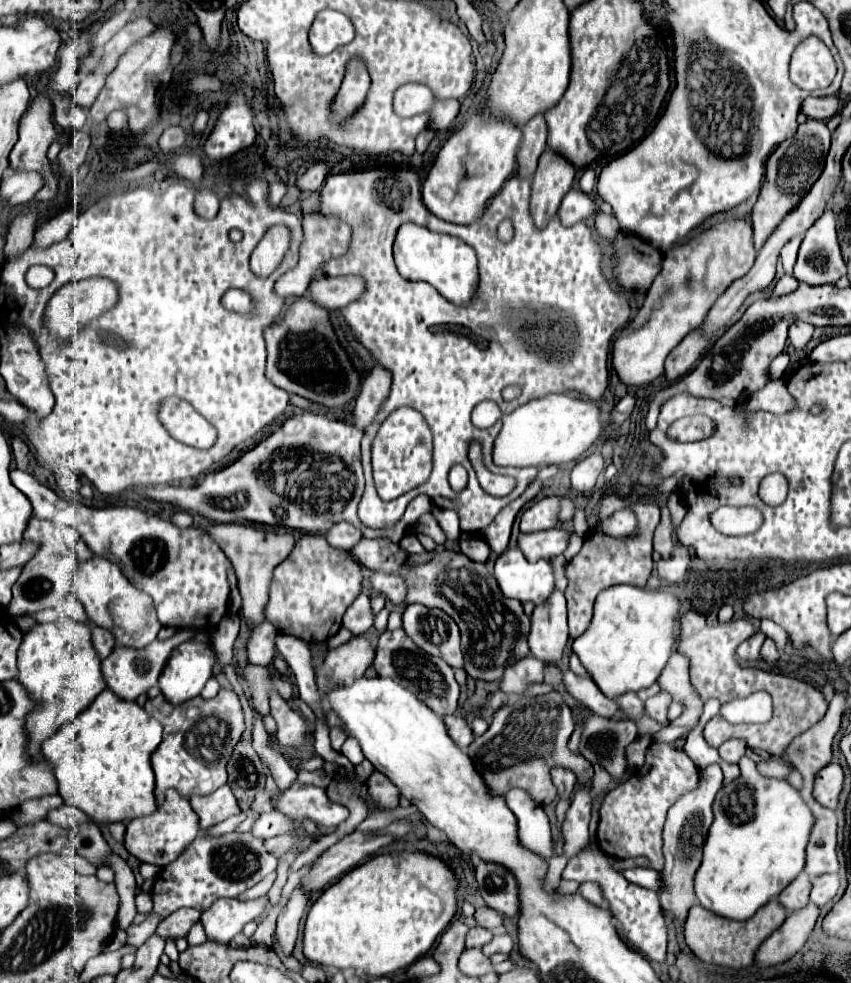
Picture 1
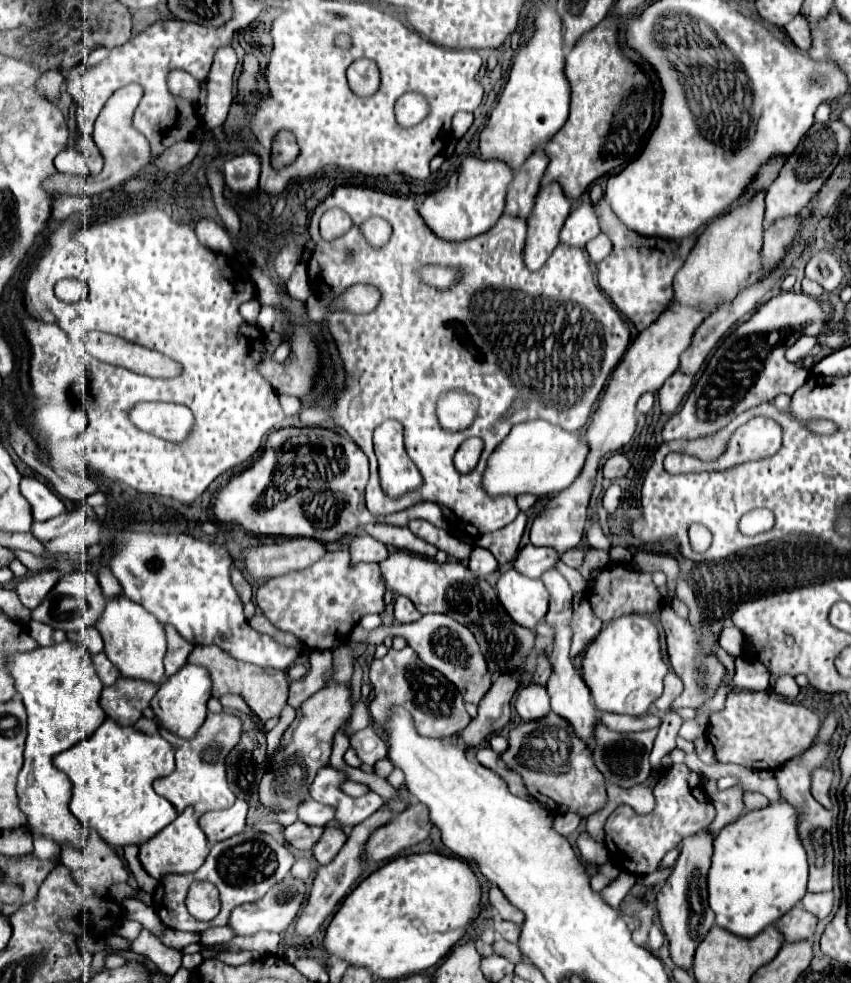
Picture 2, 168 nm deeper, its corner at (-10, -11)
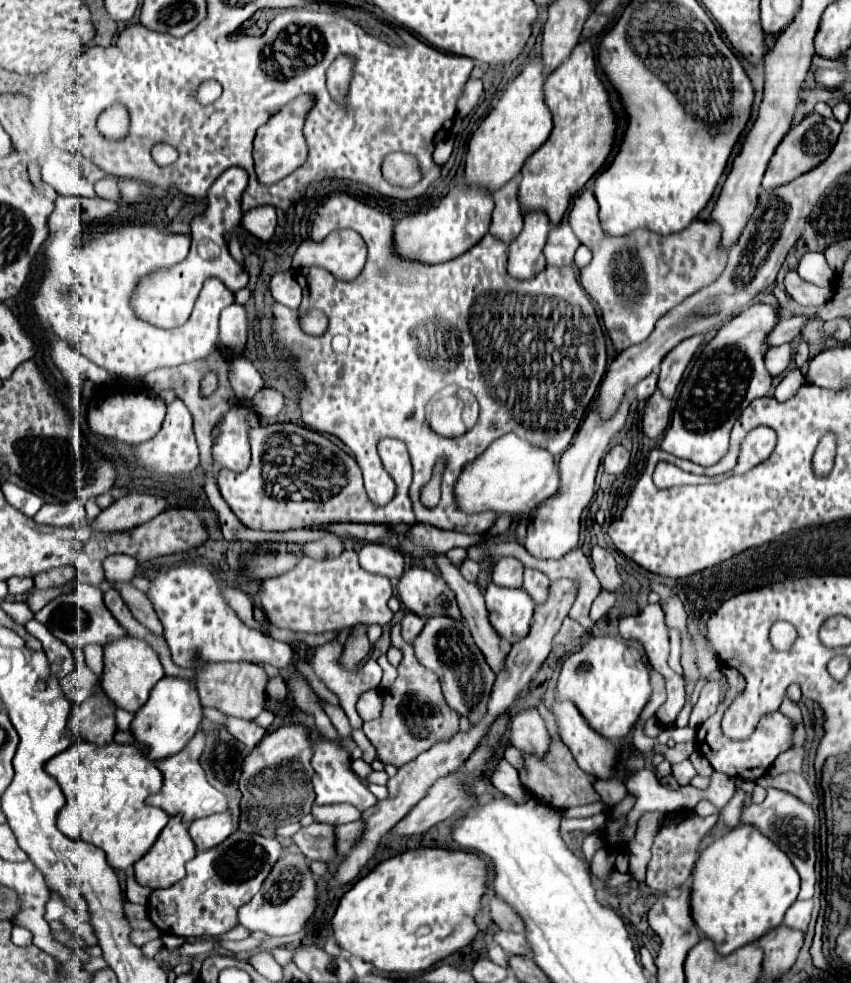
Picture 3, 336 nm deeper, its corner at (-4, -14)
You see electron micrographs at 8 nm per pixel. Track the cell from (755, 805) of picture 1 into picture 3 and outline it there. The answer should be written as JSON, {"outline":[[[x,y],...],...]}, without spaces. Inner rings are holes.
{"outline":[[[739,825],[701,851],[693,869],[691,911],[699,931],[717,943],[721,955],[729,955],[781,925],[797,893],[799,873],[791,859],[757,827]],[[725,847],[729,847],[729,865],[725,853],[719,851]]]}

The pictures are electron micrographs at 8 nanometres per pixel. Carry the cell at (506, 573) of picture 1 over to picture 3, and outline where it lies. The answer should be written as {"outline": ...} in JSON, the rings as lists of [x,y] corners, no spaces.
{"outline":[[[489,583],[485,591],[485,603],[491,625],[509,643],[521,641],[531,627],[535,603],[525,589],[497,587]]]}

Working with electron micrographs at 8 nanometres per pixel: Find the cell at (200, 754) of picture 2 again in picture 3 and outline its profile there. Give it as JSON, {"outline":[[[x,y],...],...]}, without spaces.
{"outline":[[[197,731],[197,735],[187,743],[187,747],[183,751],[171,755],[171,757],[165,757],[165,759],[157,759],[155,765],[163,773],[163,787],[157,795],[149,795],[145,803],[161,807],[171,817],[181,813],[185,825],[189,825],[195,819],[227,811],[227,797],[223,793],[219,793],[215,787],[209,785],[209,781],[205,777],[205,771],[199,763],[199,757],[201,757],[203,749],[205,749],[205,733]]]}

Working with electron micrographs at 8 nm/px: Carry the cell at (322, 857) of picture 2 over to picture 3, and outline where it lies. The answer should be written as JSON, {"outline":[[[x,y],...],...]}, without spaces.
{"outline":[[[353,821],[347,825],[335,827],[335,849],[339,855],[347,855],[353,849],[353,845],[361,833],[361,825],[363,825],[361,821]]]}

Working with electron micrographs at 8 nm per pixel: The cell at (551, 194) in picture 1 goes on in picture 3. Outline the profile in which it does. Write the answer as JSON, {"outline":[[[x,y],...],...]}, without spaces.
{"outline":[[[545,211],[525,213],[525,227],[517,239],[509,245],[507,273],[515,279],[529,279],[543,271],[545,255],[543,247],[551,231],[551,221]]]}

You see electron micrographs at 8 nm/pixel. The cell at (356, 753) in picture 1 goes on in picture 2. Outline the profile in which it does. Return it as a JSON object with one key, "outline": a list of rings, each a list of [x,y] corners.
{"outline":[[[367,726],[355,734],[351,734],[351,748],[365,764],[375,764],[377,760],[387,756],[387,742],[377,734],[375,726]]]}

